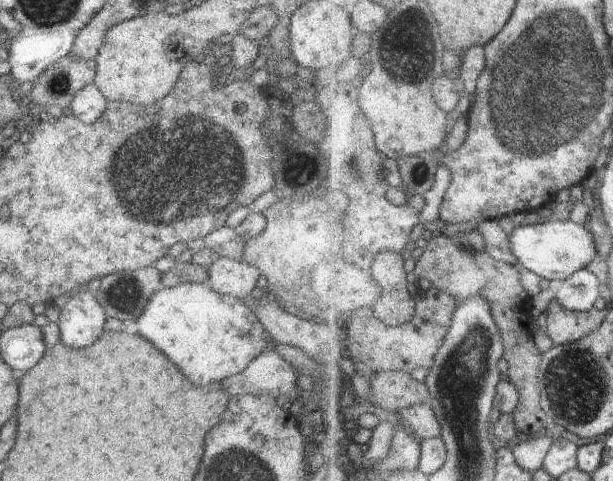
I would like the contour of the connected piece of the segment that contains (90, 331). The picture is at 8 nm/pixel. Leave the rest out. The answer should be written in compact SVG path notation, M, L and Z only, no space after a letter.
M77 293L61 308L57 321L60 342L66 347L87 347L103 333L106 314L99 301L89 293Z

